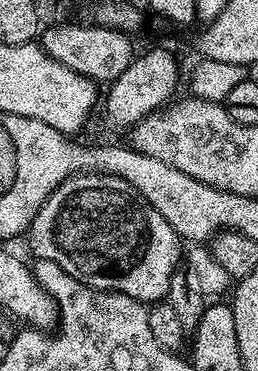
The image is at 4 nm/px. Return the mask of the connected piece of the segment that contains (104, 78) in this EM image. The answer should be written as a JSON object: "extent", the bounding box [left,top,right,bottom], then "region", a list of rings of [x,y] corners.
{"extent":[42,23,134,85],"region":[[[56,23],[53,27],[45,26],[42,31],[42,46],[54,61],[62,61],[74,73],[82,73],[97,85],[113,83],[130,65],[134,58],[132,43],[127,34],[112,27],[102,27],[86,23]]]}

